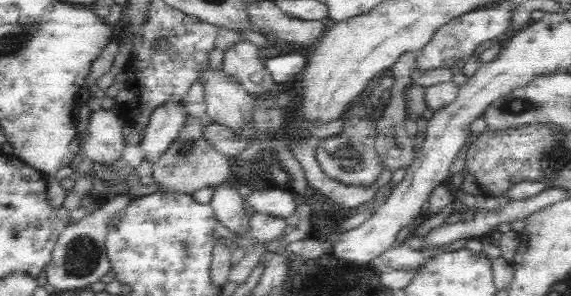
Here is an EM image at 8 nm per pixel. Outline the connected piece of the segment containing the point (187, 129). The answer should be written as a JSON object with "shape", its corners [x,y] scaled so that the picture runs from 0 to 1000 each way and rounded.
{"shape":[[[326,385],[326,405],[308,466],[296,486],[287,520],[261,564],[270,595],[270,615],[280,622],[285,645],[305,645],[333,659],[352,635],[380,632],[403,611],[406,554],[394,520],[385,520],[373,493],[368,493],[357,466],[357,443],[370,409],[357,395],[340,395]]]}

